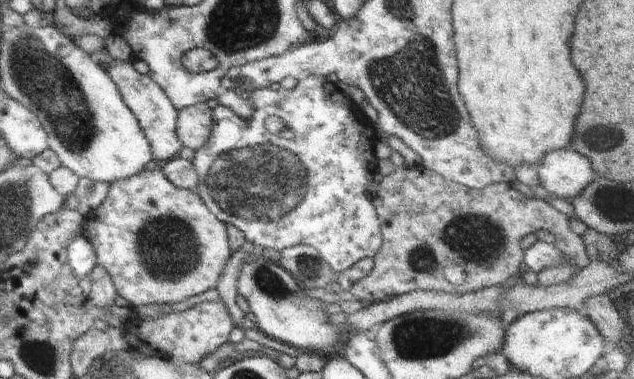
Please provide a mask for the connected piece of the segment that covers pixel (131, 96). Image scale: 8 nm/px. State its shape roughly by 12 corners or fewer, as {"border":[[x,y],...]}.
{"border":[[95,54],[148,139],[153,160],[178,157],[178,111],[131,62]]}

